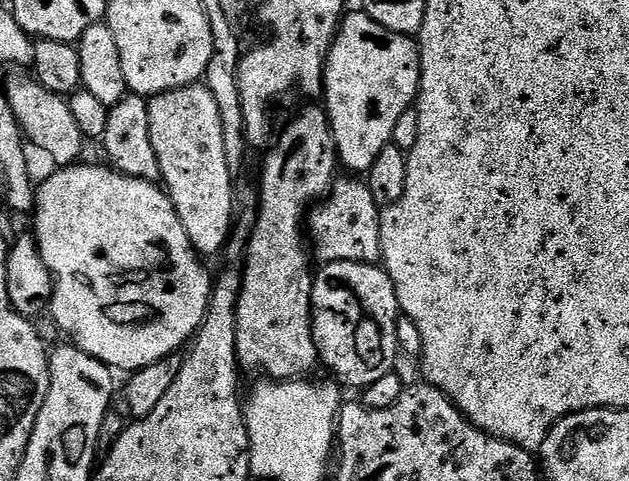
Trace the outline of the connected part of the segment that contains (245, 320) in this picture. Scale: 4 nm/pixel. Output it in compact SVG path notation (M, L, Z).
M324 107L305 108L301 112L301 116L297 116L285 129L276 137L275 143L264 153L265 165L261 168L261 205L257 208L257 221L251 224L251 231L243 253L243 261L245 260L245 268L241 272L241 293L237 299L237 363L242 369L254 368L257 372L265 372L264 374L270 380L296 380L298 378L308 377L309 371L313 367L318 367L319 357L317 347L313 341L313 281L315 279L315 268L309 265L309 256L311 260L311 248L307 243L306 233L303 231L303 225L307 220L307 213L312 205L318 203L333 187L335 173L338 171L339 161L337 158L337 147L335 146L335 138L333 131L329 125L329 115L325 113Z

